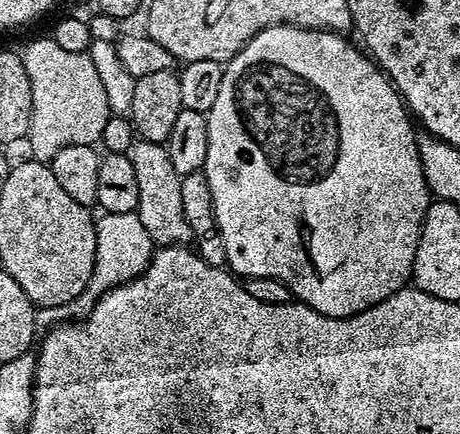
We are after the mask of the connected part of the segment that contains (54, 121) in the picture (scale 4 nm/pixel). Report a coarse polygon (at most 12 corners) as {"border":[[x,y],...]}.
{"border":[[21,51],[30,158],[98,144],[113,112],[90,54]]}

